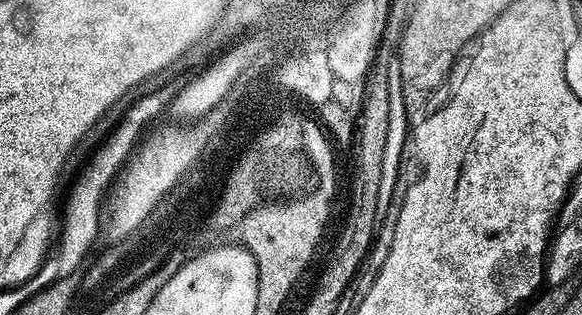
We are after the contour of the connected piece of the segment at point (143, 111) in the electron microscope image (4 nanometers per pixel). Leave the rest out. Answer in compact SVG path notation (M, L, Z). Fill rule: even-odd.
M170 79L159 85L162 85L159 89L154 89L151 93L144 94L139 101L131 103L130 110L122 117L122 122L111 131L110 138L95 151L94 158L90 161L90 166L79 175L78 182L75 183L74 190L71 191L70 198L66 201L66 230L62 233L62 242L59 244L57 242L56 248L53 250L58 257L55 257L51 252L49 255L54 258L54 261L51 261L49 257L45 260L49 265L54 265L54 273L63 273L65 277L71 276L71 274L75 272L74 268L85 259L86 252L93 247L94 240L99 240L100 222L104 217L104 198L111 192L116 178L122 173L124 166L135 152L136 146L143 140L144 135L142 135L142 132L144 132L169 105L173 106L175 104L180 88L179 82Z

